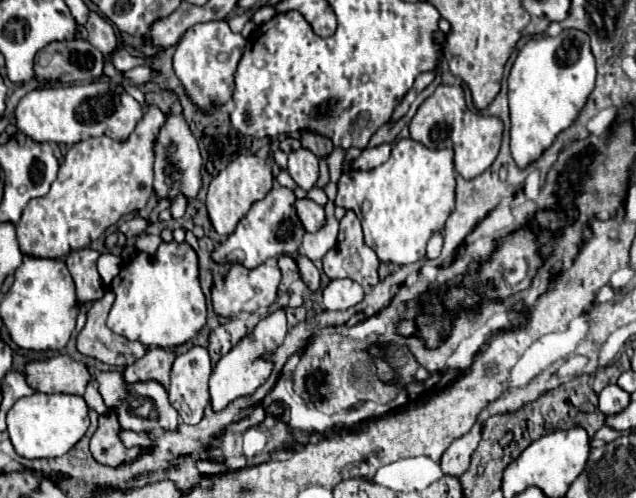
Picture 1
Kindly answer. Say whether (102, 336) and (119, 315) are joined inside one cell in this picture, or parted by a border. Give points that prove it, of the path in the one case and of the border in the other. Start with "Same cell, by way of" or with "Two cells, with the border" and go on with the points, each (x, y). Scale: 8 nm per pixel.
Two cells, with the border (108, 289), (114, 293), (115, 301), (107, 318), (107, 326), (114, 333), (126, 337), (128, 341), (139, 341), (147, 348)

